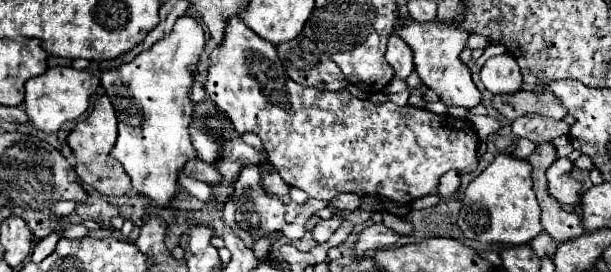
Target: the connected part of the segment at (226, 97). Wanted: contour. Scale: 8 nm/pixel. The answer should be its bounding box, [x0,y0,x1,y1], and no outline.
[204,17,478,203]

